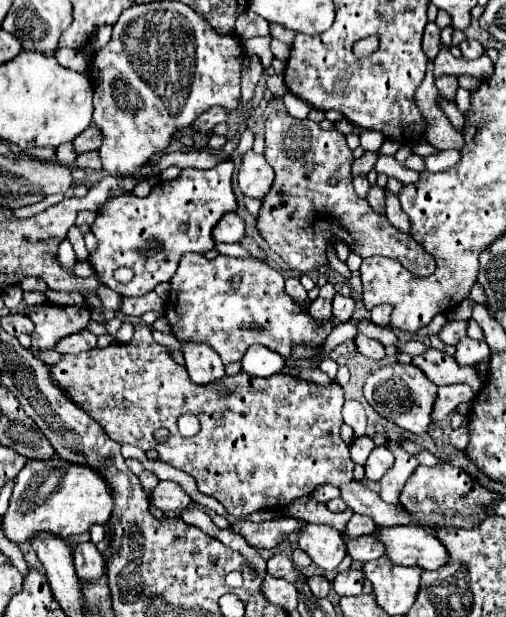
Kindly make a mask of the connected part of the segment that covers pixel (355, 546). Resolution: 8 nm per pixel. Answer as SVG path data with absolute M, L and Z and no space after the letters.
M365 535L357 539L349 539L347 553L351 555L351 559L357 559L357 561L373 561L383 557L385 549L381 549L381 541L377 541L377 537Z

